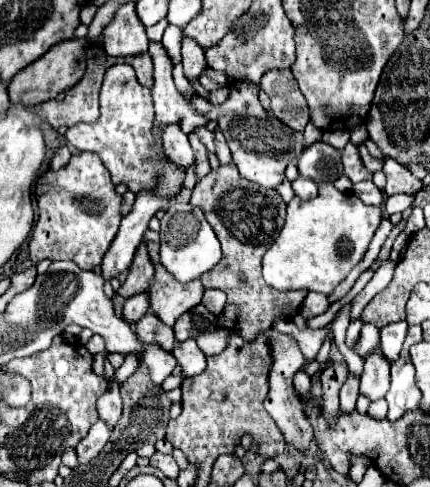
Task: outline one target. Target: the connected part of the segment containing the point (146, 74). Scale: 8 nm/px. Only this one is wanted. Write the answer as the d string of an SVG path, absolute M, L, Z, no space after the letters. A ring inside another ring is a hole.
M142 52L140 56L124 56L116 60L128 62L135 70L137 80L140 80L142 86L152 86L152 58L148 56L148 52Z

